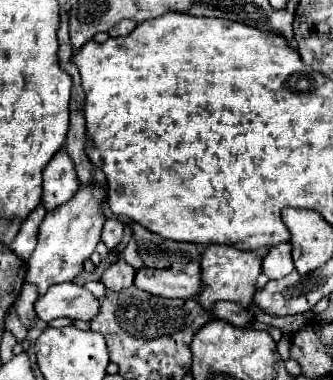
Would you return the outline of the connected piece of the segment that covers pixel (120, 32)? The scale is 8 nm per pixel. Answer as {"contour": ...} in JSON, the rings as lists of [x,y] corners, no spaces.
{"contour":[[[125,18],[125,20],[121,20],[117,26],[113,26],[113,30],[109,30],[109,36],[127,36],[129,32],[133,32],[135,30],[135,26],[137,26],[137,22],[135,20],[129,20],[129,18]]]}

